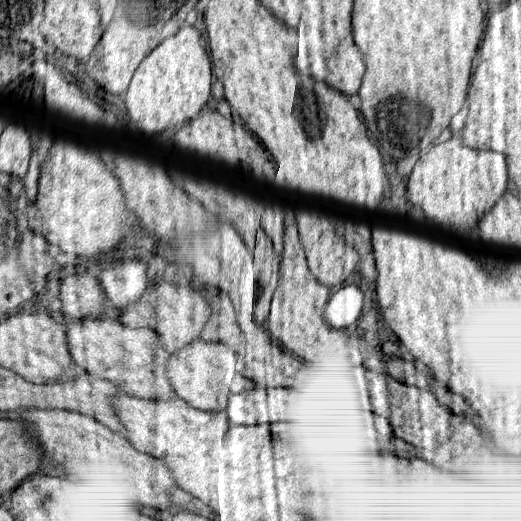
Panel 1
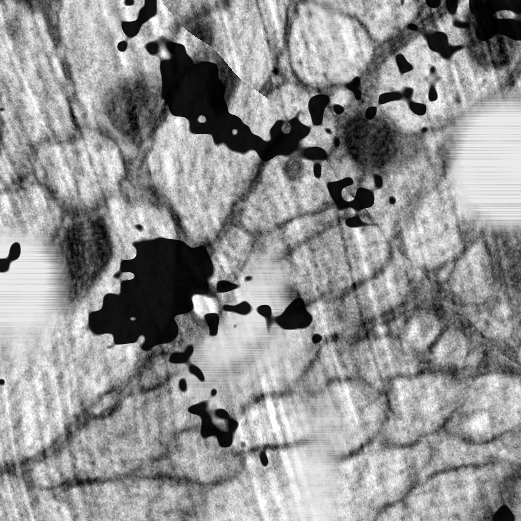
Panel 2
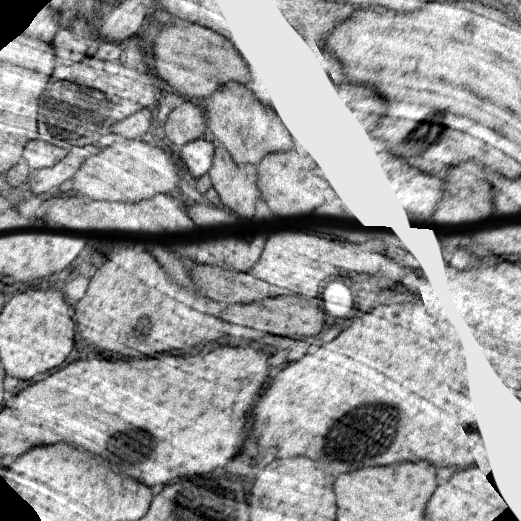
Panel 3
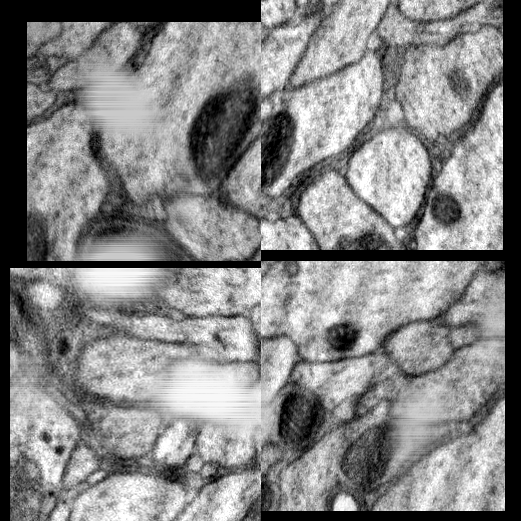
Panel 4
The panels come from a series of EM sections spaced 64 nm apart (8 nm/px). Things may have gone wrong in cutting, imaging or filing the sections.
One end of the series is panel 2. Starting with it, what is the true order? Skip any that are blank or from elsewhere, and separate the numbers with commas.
2, 1, 3, 4

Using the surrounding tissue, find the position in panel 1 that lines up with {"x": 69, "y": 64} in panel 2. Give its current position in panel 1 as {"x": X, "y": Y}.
{"x": 467, "y": 73}

